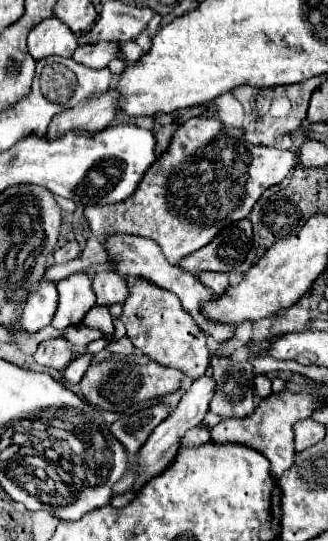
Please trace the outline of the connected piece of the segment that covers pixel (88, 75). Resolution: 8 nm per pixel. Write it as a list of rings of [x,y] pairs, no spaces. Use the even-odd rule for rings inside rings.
[[[52,56],[52,58],[46,58],[46,60],[40,60],[36,64],[36,68],[44,68],[46,62],[62,62],[64,66],[68,66],[74,74],[76,74],[76,88],[74,88],[74,94],[72,98],[68,100],[68,106],[74,106],[82,100],[86,100],[90,94],[96,94],[96,92],[106,92],[110,88],[110,78],[112,78],[112,72],[108,68],[102,68],[102,70],[92,70],[92,68],[86,68],[78,62],[74,62],[72,58],[58,58],[58,56]]]

